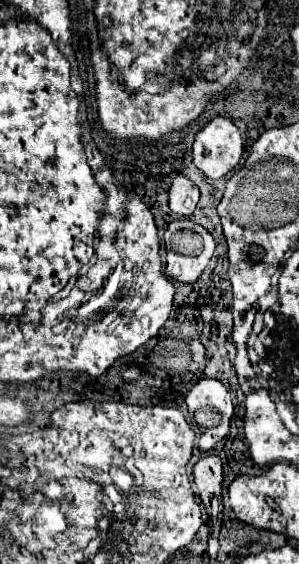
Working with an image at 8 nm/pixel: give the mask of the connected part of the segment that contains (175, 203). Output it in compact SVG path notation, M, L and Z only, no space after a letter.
M177 175L169 187L169 207L173 213L177 213L179 217L191 217L195 213L199 201L199 189L197 185L183 177Z

